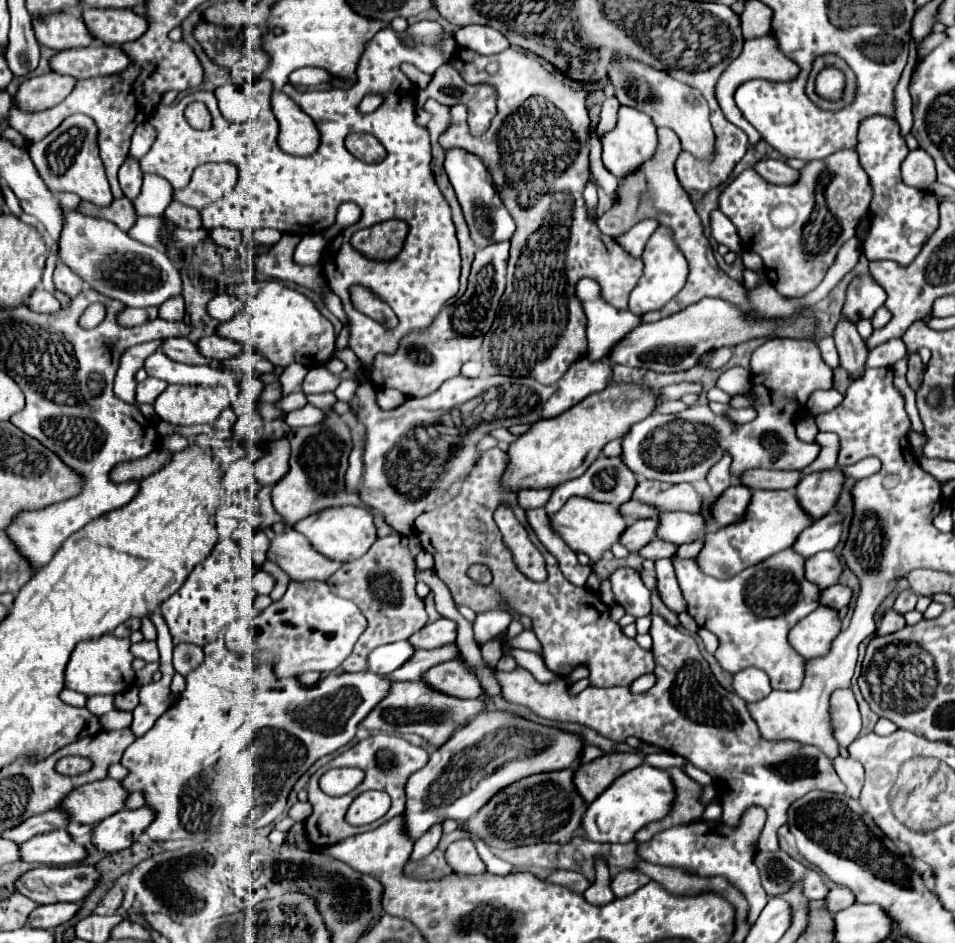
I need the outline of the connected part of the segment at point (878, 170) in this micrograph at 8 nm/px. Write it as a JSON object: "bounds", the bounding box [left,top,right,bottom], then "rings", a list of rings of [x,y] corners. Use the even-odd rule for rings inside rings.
{"bounds":[857,115,939,265],"rings":[[[871,115],[863,119],[857,133],[857,153],[873,193],[869,205],[871,231],[863,243],[863,255],[869,261],[891,259],[899,265],[909,265],[939,225],[939,201],[933,193],[907,187],[901,181],[899,165],[907,157],[909,149],[895,119],[885,115]]]}

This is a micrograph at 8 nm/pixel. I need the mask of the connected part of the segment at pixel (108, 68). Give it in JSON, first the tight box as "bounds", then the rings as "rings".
{"bounds":[49,41,127,81],"rings":[[[93,41],[89,47],[57,51],[49,59],[49,67],[53,73],[69,75],[77,81],[113,75],[123,71],[127,65],[127,55],[123,55],[119,47],[105,45],[99,41]]]}

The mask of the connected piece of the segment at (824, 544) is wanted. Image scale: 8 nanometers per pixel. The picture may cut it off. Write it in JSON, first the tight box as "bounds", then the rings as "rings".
{"bounds":[793,511,841,559],"rings":[[[831,511],[799,533],[797,541],[793,543],[793,551],[809,559],[819,551],[835,549],[835,545],[839,543],[839,537],[841,537],[841,517],[839,513]]]}

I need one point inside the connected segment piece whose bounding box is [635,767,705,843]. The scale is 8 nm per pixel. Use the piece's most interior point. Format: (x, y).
(686, 808)

